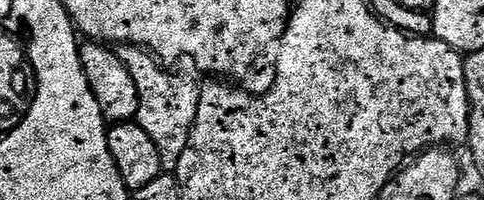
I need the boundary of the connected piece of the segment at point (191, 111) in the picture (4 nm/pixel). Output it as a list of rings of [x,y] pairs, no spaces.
[[[124,45],[117,50],[118,58],[128,67],[128,75],[136,83],[138,92],[138,116],[136,124],[148,131],[148,139],[156,143],[160,151],[160,163],[163,174],[175,172],[180,163],[180,155],[190,146],[190,133],[196,123],[199,86],[193,85],[186,77],[178,73],[169,73],[165,64],[159,63],[147,50],[137,45]]]

